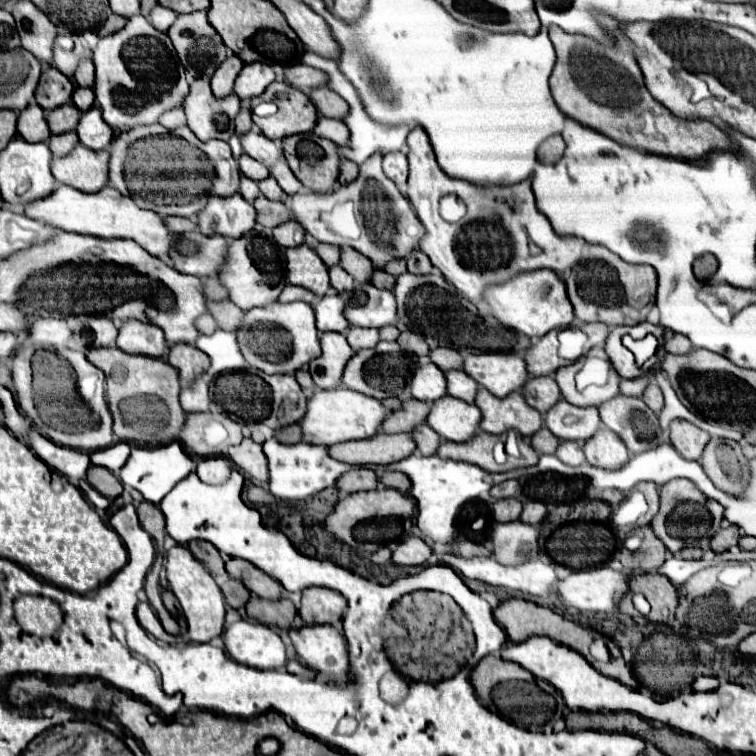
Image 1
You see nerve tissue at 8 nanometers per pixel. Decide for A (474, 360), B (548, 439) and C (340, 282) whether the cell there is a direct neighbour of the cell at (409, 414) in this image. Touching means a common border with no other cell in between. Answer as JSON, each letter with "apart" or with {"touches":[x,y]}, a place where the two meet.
{"A":"apart","B":"apart","C":"apart"}

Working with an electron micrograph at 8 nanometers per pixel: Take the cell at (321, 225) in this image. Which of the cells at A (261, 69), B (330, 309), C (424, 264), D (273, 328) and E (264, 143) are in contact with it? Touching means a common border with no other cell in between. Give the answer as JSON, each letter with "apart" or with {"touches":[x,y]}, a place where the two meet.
{"A":"apart","B":"apart","C":{"touches":[410,252]},"D":"apart","E":"apart"}

